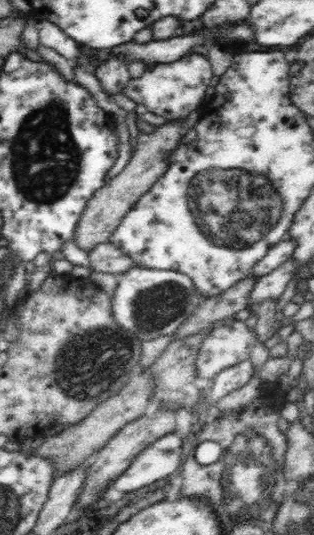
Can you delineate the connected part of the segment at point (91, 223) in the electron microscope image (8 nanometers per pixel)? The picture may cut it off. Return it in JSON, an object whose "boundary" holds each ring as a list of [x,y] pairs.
{"boundary":[[[194,110],[187,119],[183,118],[183,121],[173,121],[173,123],[163,125],[163,127],[155,126],[155,133],[151,133],[151,135],[141,133],[139,135],[139,139],[137,139],[139,151],[135,151],[135,157],[131,159],[131,163],[123,169],[121,175],[117,175],[96,191],[88,202],[88,206],[85,207],[80,221],[76,223],[76,235],[72,241],[77,244],[77,247],[80,247],[85,253],[89,253],[97,244],[110,241],[110,235],[120,225],[123,216],[168,169],[171,153],[177,148],[179,139],[192,130],[198,123],[199,117],[197,110]]]}

